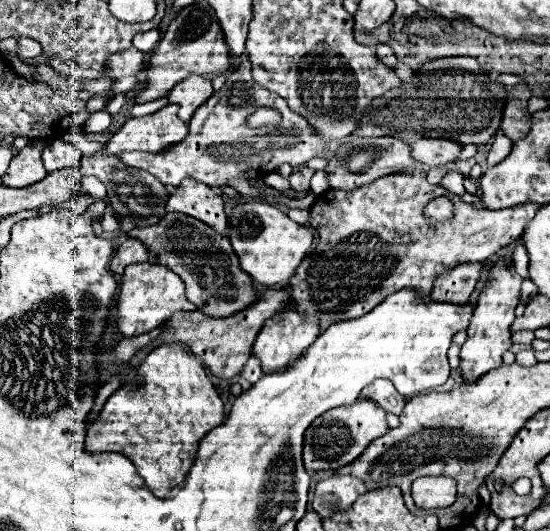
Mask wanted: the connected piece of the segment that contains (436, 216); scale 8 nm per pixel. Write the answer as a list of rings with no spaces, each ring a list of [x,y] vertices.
[[[441,196],[441,198],[437,198],[435,202],[437,202],[437,204],[429,208],[427,218],[429,218],[429,220],[449,220],[449,218],[453,216],[453,204],[449,202],[449,198]]]

